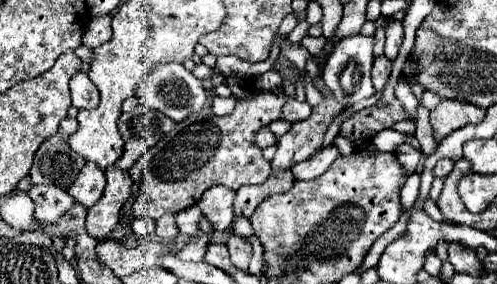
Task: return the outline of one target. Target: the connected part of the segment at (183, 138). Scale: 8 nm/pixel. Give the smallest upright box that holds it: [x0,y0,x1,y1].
[133,91,287,221]

